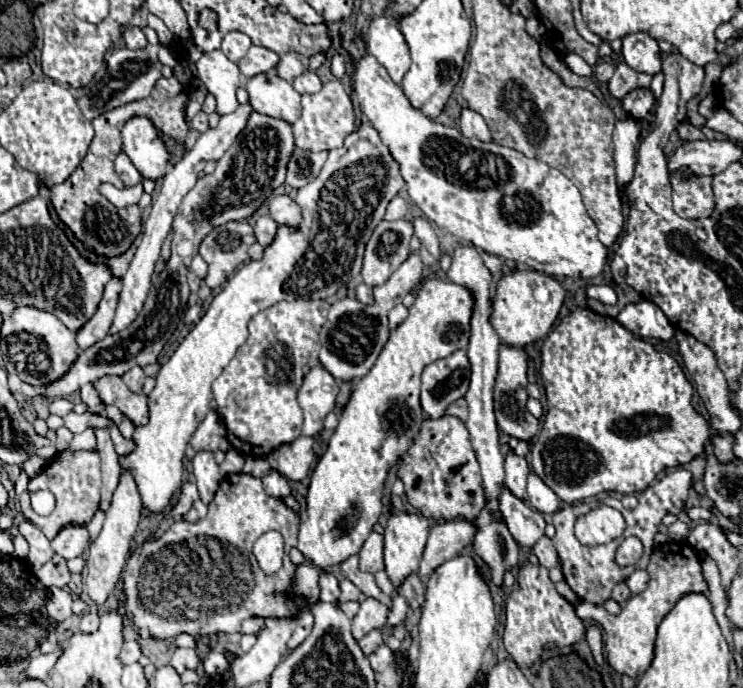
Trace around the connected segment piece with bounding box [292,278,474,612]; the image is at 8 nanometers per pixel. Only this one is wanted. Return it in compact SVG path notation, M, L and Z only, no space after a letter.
M426 280L420 290L416 292L416 302L410 306L408 318L398 324L398 328L390 334L384 350L380 352L374 368L362 378L358 384L352 386L350 400L342 408L338 416L338 428L334 430L324 456L318 460L306 494L308 504L308 518L300 524L298 534L298 550L312 560L314 566L298 566L296 580L292 586L294 598L306 598L306 604L300 612L310 610L318 602L318 572L326 570L328 566L344 562L348 556L358 554L362 544L366 542L372 526L378 522L382 512L382 496L384 496L384 482L396 462L408 452L414 444L414 438L422 430L424 412L420 406L420 374L426 364L446 358L452 352L466 348L470 338L470 314L472 314L474 300L470 292L454 282L448 280Z

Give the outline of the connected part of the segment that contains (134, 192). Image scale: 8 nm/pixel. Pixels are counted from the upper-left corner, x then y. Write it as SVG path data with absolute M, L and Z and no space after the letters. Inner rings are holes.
M136 184L136 186L132 186L132 188L124 188L124 190L122 190L124 206L130 206L130 204L138 204L138 200L140 200L142 192L144 192L142 184Z

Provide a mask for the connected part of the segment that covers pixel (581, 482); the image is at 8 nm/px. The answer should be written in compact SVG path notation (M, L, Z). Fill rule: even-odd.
M578 308L572 314L568 314L560 326L556 326L544 340L542 344L542 382L546 388L546 404L548 404L548 412L544 416L544 426L542 432L536 440L536 444L532 446L532 470L546 482L546 486L550 486L556 496L564 502L580 502L586 500L590 496L598 496L600 492L620 492L620 494L640 494L646 490L646 486L656 478L656 474L662 468L670 468L670 466L678 466L678 464L686 464L690 462L696 454L700 454L704 450L706 440L710 438L712 430L708 426L708 422L698 416L692 408L692 397L694 388L688 378L684 376L682 368L678 366L678 362L668 356L666 352L658 352L654 350L652 344L634 338L630 330L626 330L624 326L618 324L618 320L610 318L610 316L600 316L588 308Z

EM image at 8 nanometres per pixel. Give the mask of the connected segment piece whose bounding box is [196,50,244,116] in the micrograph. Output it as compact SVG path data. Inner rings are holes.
M220 50L206 52L198 62L198 78L206 84L208 92L216 98L218 114L232 114L238 108L236 90L244 84L238 64L230 62Z

